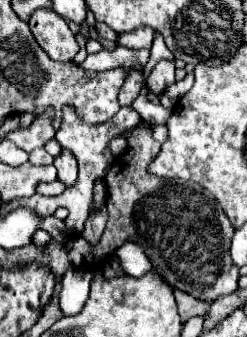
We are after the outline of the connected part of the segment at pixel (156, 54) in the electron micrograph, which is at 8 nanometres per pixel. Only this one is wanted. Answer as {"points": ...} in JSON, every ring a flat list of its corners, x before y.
{"points":[[156,32,156,36,154,36,154,44,152,44,152,48,150,48,150,62,146,64,146,68,144,68,143,72,145,85,149,74,160,60,174,60,174,56,172,56,172,52,166,48,164,38]]}

